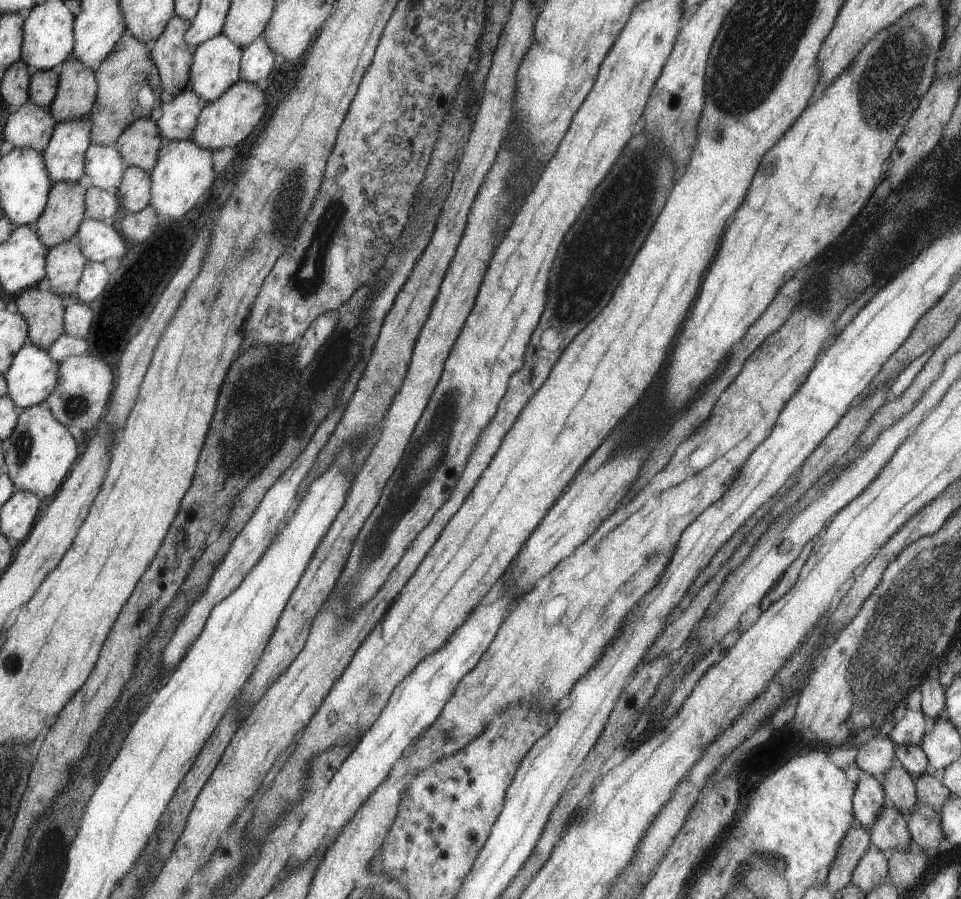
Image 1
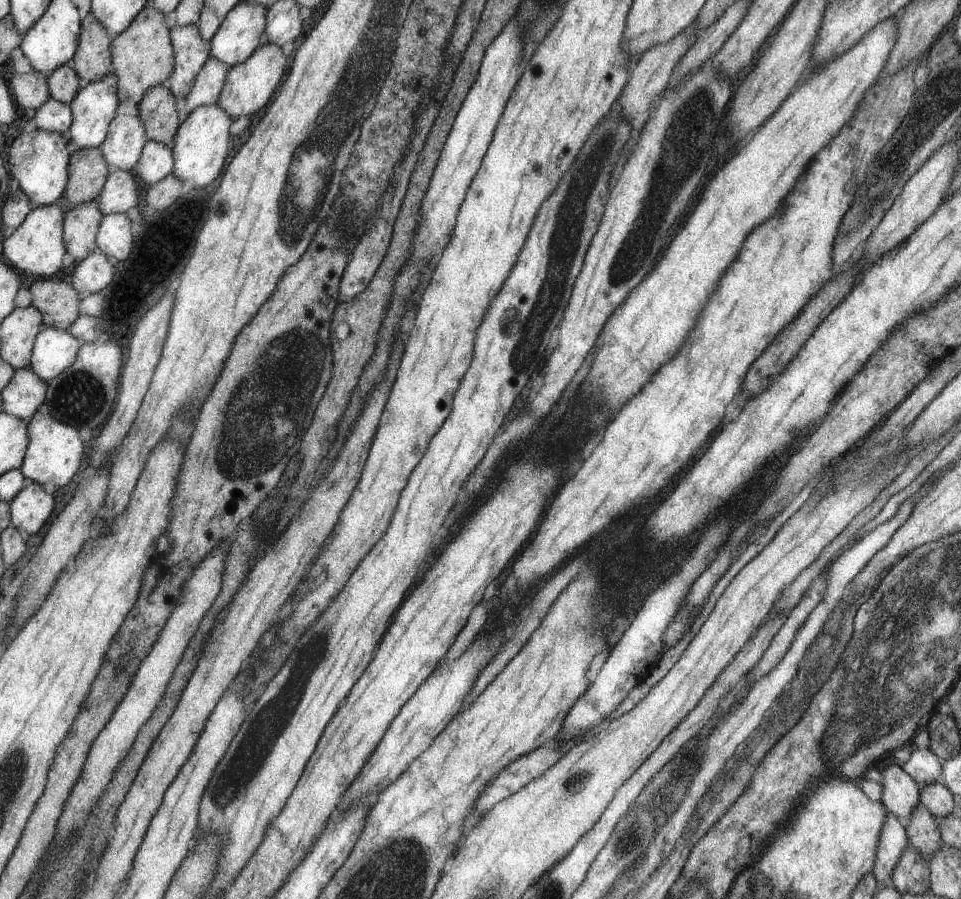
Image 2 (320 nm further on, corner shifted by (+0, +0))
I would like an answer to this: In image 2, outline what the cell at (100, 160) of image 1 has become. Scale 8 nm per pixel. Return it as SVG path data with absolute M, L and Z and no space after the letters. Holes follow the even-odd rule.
M118 115L109 127L109 136L99 148L108 164L110 171L131 171L134 170L144 145L148 142L145 126L140 115Z

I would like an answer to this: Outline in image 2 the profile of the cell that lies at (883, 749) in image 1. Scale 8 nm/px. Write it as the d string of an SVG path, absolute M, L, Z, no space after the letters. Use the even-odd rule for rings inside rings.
M896 763L882 772L884 776L882 804L907 827L913 810L920 804L919 784Z

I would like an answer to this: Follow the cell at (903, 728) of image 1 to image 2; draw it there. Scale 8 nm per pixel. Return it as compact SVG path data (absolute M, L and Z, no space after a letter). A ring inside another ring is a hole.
M912 746L912 754L901 769L911 776L919 788L924 788L930 783L941 781L943 762L928 749L920 750Z

